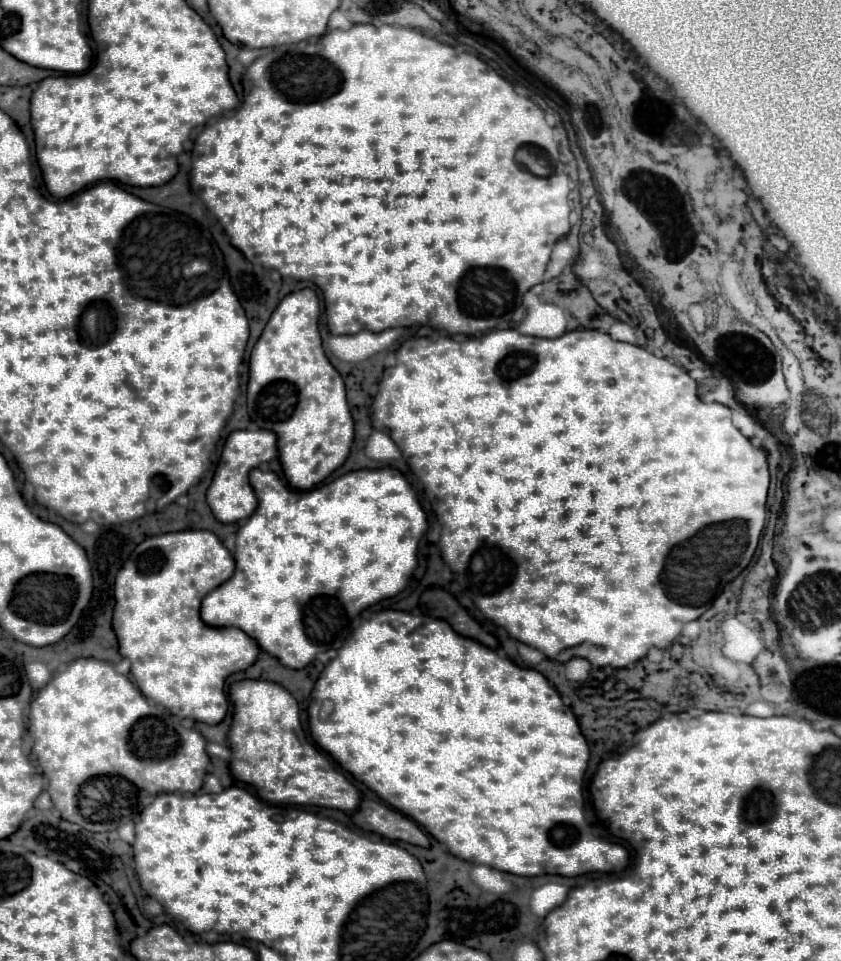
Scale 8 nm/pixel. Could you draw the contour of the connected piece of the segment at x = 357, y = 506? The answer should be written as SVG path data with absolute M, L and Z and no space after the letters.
M390 466L354 470L312 490L294 490L274 472L254 468L250 484L260 504L236 534L236 574L202 600L202 620L208 626L236 626L284 666L304 668L318 652L340 648L362 610L404 590L418 566L418 542L428 520L412 486Z

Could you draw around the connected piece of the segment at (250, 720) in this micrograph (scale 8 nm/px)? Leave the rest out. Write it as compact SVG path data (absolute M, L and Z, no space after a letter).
M242 680L230 686L234 718L230 728L230 770L236 780L256 788L258 796L272 804L312 804L356 812L360 790L334 768L332 760L306 738L300 724L296 698L276 682Z

